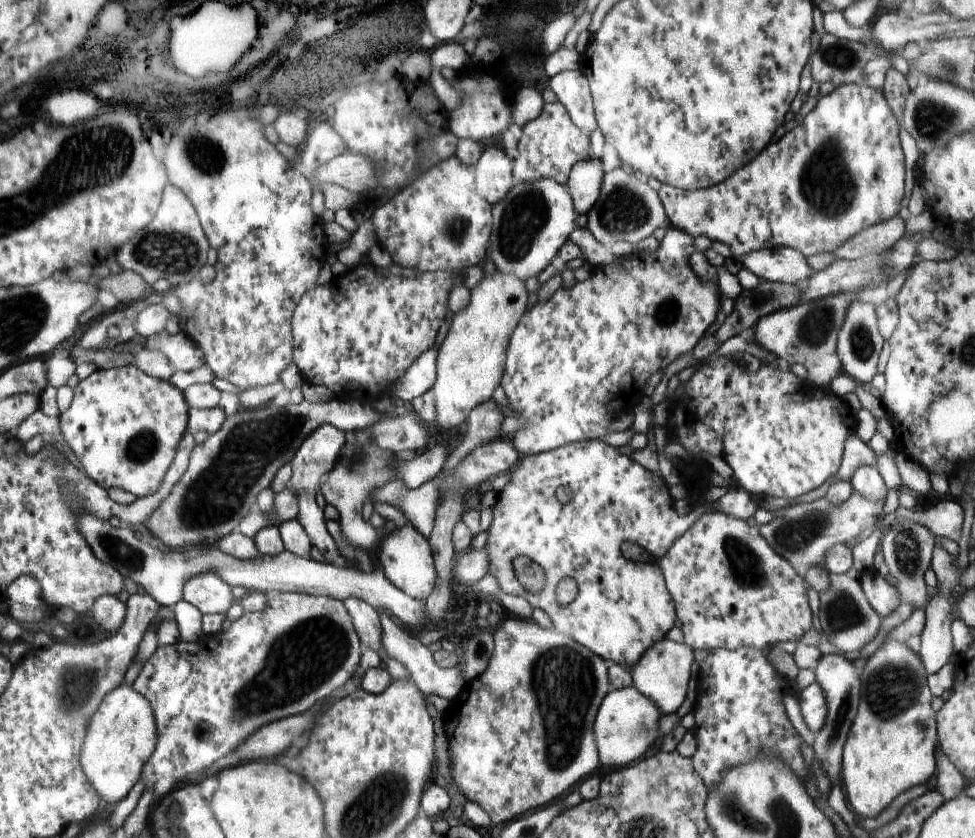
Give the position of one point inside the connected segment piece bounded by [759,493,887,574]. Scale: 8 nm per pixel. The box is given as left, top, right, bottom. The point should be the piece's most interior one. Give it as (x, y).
(803, 533)

